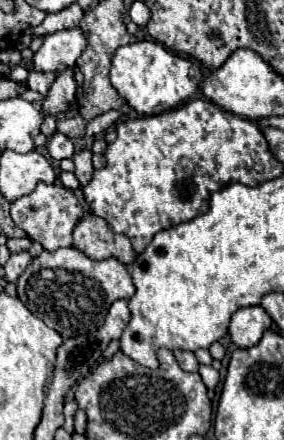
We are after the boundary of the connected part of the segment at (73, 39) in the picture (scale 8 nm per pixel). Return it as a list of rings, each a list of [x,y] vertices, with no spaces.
[[[72,28],[72,30],[64,30],[64,32],[56,32],[44,38],[42,48],[34,54],[32,58],[32,70],[36,72],[62,72],[64,68],[70,68],[76,64],[76,58],[82,54],[86,44],[86,36],[80,28]]]

